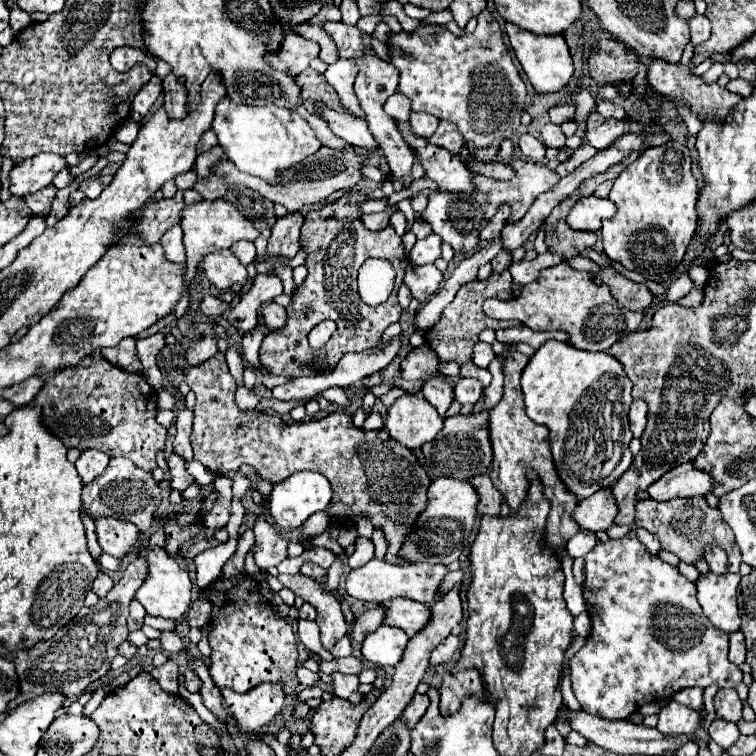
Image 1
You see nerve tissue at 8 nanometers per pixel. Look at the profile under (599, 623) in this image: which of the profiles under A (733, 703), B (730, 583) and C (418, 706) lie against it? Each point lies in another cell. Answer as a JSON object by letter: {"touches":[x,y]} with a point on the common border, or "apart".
{"A":{"touches":[727,687]},"B":{"touches":[704,612]},"C":"apart"}

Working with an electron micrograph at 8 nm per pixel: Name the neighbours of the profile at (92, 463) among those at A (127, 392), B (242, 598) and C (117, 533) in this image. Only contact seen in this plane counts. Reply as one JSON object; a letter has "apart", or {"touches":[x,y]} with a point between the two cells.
{"A":{"touches":[97,449]},"B":"apart","C":"apart"}

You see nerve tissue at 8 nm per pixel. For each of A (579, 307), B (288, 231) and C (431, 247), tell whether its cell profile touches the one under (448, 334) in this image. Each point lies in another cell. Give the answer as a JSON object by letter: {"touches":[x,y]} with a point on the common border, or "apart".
{"A":{"touches":[500,299]},"B":"apart","C":"apart"}

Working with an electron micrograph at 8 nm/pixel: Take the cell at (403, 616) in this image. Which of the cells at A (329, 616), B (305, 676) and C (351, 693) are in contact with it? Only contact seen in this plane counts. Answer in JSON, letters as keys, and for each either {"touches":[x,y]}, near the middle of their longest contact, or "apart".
{"A":"apart","B":"apart","C":"apart"}

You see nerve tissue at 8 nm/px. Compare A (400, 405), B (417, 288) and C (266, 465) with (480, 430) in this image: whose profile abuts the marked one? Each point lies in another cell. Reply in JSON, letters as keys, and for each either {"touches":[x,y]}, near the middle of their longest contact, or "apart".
{"A":{"touches":[436,435]},"B":"apart","C":{"touches":[427,473]}}

